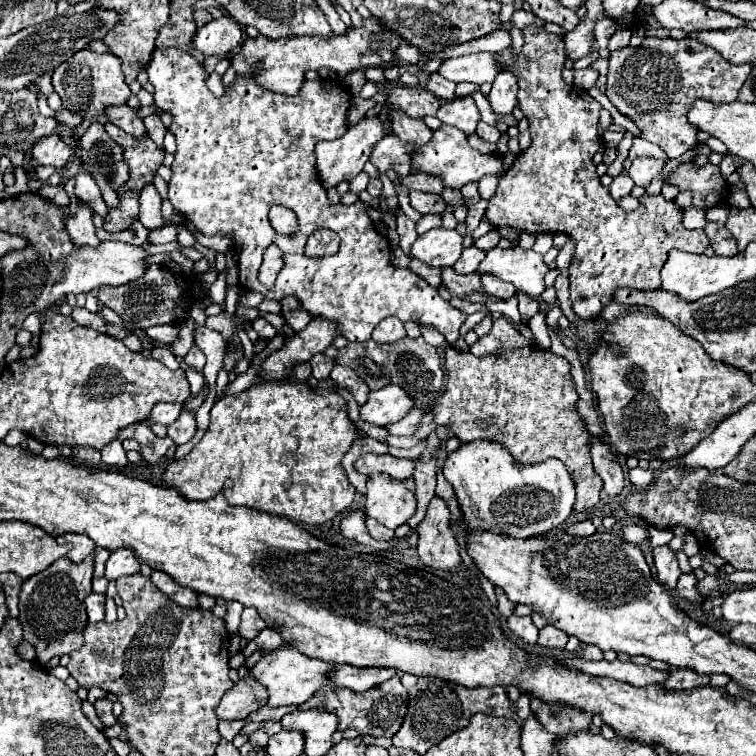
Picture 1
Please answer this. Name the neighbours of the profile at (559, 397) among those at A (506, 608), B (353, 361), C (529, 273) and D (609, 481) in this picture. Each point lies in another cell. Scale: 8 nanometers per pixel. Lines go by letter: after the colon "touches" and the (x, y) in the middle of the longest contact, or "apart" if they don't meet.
A: apart
B: touches (442, 389)
C: apart
D: touches (593, 463)

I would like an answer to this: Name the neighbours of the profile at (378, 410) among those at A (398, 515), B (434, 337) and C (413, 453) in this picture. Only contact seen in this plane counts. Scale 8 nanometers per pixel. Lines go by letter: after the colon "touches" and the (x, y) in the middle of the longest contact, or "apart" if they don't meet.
A: apart
B: apart
C: apart

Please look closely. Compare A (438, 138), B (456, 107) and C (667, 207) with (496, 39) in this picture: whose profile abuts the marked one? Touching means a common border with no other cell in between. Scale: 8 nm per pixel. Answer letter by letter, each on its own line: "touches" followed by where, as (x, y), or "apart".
A: apart
B: apart
C: touches (502, 49)

